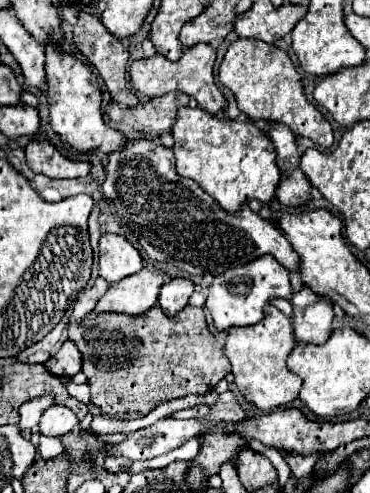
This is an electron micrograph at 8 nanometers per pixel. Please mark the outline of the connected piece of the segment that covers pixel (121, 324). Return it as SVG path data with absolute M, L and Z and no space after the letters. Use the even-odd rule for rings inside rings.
M153 306L141 316L125 316L125 314L95 314L89 312L81 324L69 326L69 338L77 344L83 354L83 374L87 376L87 384L91 388L91 404L101 410L101 414L109 418L141 418L157 408L161 402L169 402L175 398L183 398L189 394L205 394L217 386L219 380L231 372L231 364L225 356L225 348L219 340L209 332L205 322L203 308L185 306L175 316L165 316L159 306ZM111 336L121 336L127 344L133 344L135 356L107 356L101 360L103 342L113 342Z

